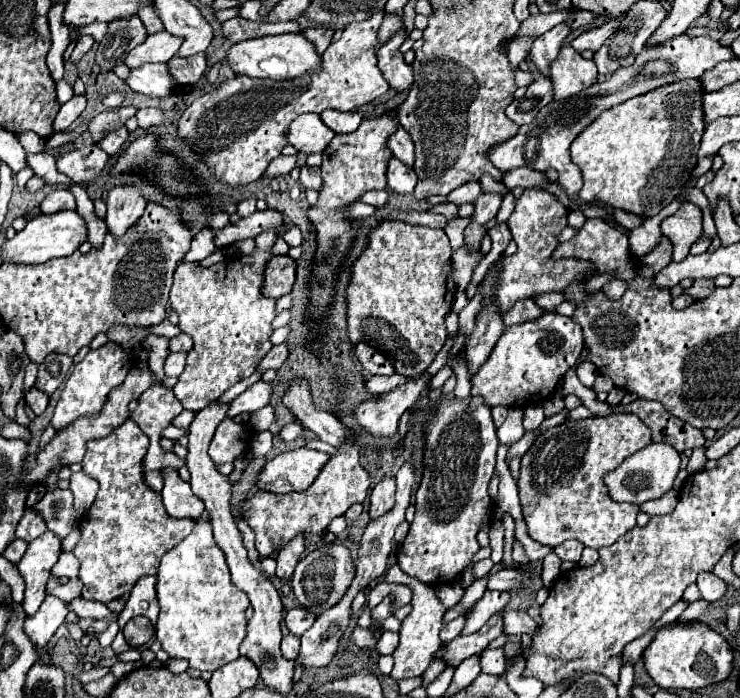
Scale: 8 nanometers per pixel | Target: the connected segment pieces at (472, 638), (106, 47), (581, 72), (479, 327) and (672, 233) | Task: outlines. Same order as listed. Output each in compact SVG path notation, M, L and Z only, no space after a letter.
M492 615L488 619L488 623L472 635L458 635L456 639L448 641L446 645L442 645L440 653L436 653L436 659L442 659L446 665L450 667L458 667L464 659L480 653L482 649L486 649L486 645L496 639L498 635L502 635L502 621L500 615Z
M138 15L132 19L114 19L108 23L108 35L98 45L96 63L104 69L112 69L118 63L124 63L126 55L148 37L146 27L142 25Z
M564 45L558 59L550 65L550 79L554 87L554 99L562 101L594 85L598 71L594 61L586 61L576 49Z
M484 307L484 311L480 311L480 319L476 321L476 331L472 331L472 335L466 341L470 379L486 363L502 331L504 331L504 323L500 311L496 311L496 307Z
M684 203L672 217L662 221L662 234L670 239L674 247L672 259L684 259L690 245L702 235L702 211L692 203Z

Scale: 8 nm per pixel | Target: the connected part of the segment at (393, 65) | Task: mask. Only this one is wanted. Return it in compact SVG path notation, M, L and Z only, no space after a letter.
M402 23L400 31L378 47L378 67L396 93L402 93L412 85L412 67L406 65L404 55L400 51L404 39L406 39L406 27Z

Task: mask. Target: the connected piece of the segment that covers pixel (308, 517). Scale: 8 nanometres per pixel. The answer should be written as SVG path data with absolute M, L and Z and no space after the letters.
M340 447L340 451L336 451L322 467L320 475L316 477L310 489L286 495L258 491L244 501L240 519L248 521L248 525L256 533L258 553L262 557L268 557L272 551L280 551L280 547L284 547L284 543L288 543L298 533L312 533L312 535L322 533L334 517L344 515L350 505L362 503L366 499L368 487L370 487L370 475L360 465L360 455L356 447Z

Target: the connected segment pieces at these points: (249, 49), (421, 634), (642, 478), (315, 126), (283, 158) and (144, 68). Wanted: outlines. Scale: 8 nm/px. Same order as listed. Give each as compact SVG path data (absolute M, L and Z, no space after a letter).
M282 33L234 43L226 53L226 63L236 75L250 75L252 79L294 79L306 71L318 71L320 55L302 33Z
M394 563L388 573L386 573L386 581L392 581L392 583L406 583L412 591L414 591L414 597L412 597L412 611L410 615L402 621L402 627L400 627L400 645L398 649L392 653L394 657L394 669L390 673L392 679L400 681L400 679L408 679L408 677L420 677L426 667L430 665L434 653L440 649L440 629L442 629L442 619L444 619L444 613L446 613L446 607L440 603L440 599L436 597L436 591L432 585L424 585L420 583L418 579L412 579L408 577L404 571L400 571L400 567Z
M650 443L648 447L624 459L624 463L616 467L616 471L608 471L608 475L604 475L602 481L608 487L608 495L612 495L612 499L616 499L618 503L642 505L644 501L660 499L666 491L670 491L678 471L680 471L680 453L666 443Z
M306 113L288 125L288 143L302 153L322 153L334 131L330 131L316 113Z
M297 154L295 155L282 155L273 159L267 167L264 177L274 178L280 175L289 174L290 171L297 166Z
M144 63L134 67L130 69L130 75L124 83L132 91L148 97L168 97L176 89L176 83L164 63Z

